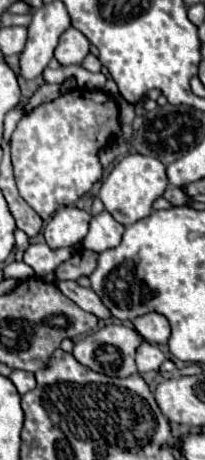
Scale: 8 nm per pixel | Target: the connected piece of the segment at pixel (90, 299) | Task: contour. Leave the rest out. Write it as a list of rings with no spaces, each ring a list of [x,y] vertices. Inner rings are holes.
[[[53,274],[43,276],[43,280],[55,282],[65,296],[69,296],[69,298],[71,298],[73,302],[77,302],[83,310],[95,314],[97,318],[105,318],[105,320],[111,318],[111,312],[107,310],[107,306],[103,306],[103,302],[99,300],[99,296],[97,296],[91,288],[81,288],[77,282],[61,282],[61,280],[57,280]]]

